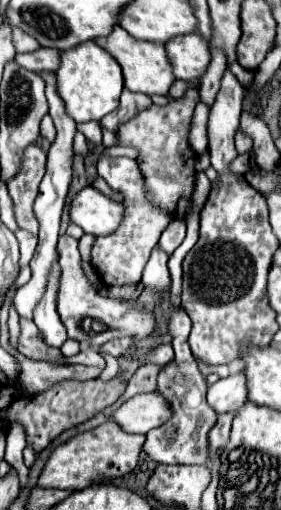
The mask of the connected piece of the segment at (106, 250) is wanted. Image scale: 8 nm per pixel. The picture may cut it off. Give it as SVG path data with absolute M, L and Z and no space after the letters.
M102 155L98 159L98 175L104 177L112 189L124 193L122 203L126 207L126 215L116 233L108 237L96 237L96 243L92 247L92 265L106 287L138 283L142 277L144 265L148 263L152 245L158 243L162 231L170 225L172 217L168 217L168 213L164 213L162 209L156 209L156 205L148 201L148 191L144 189L144 177L140 177L140 169L136 169L134 159Z

